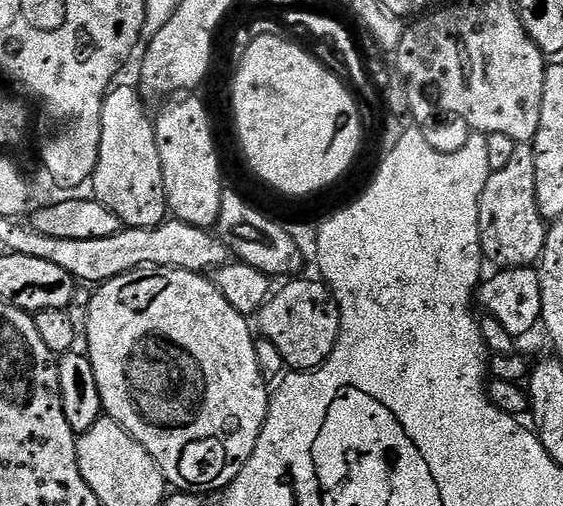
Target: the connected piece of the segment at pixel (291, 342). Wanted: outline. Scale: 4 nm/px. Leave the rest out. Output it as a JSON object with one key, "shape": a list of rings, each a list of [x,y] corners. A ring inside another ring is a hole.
{"shape":[[[290,279],[285,282],[286,286],[283,287],[282,290],[275,292],[273,296],[271,296],[270,300],[266,302],[265,305],[262,306],[261,309],[258,310],[256,314],[256,325],[258,321],[258,325],[262,328],[261,336],[265,338],[265,340],[271,341],[272,343],[276,343],[276,351],[280,351],[280,355],[282,356],[283,362],[291,370],[294,371],[309,371],[312,369],[319,369],[321,365],[328,359],[328,355],[332,355],[332,347],[336,347],[336,339],[340,335],[340,311],[338,310],[338,305],[334,302],[334,297],[330,293],[330,289],[325,285],[321,280],[315,279],[315,281],[294,281],[298,279]]]}

